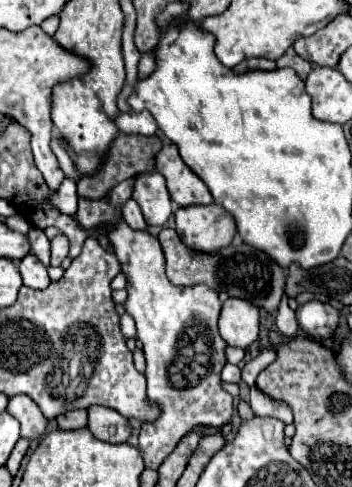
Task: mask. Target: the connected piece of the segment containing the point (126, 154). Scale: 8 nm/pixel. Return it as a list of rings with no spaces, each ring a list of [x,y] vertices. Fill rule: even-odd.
[[[120,134],[106,160],[104,160],[104,166],[102,170],[96,174],[96,176],[84,176],[80,182],[78,182],[78,198],[88,198],[88,200],[100,200],[106,196],[106,192],[110,188],[114,188],[116,184],[136,176],[136,174],[142,174],[142,172],[150,172],[154,170],[154,158],[158,154],[158,150],[162,148],[162,142],[158,140],[158,136],[136,136],[136,134]]]

